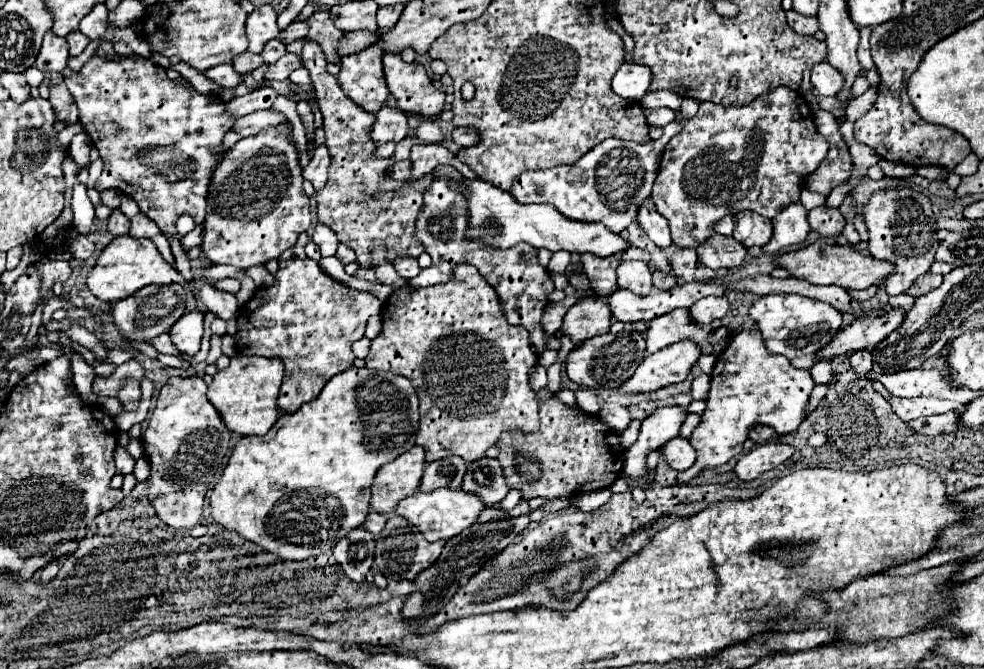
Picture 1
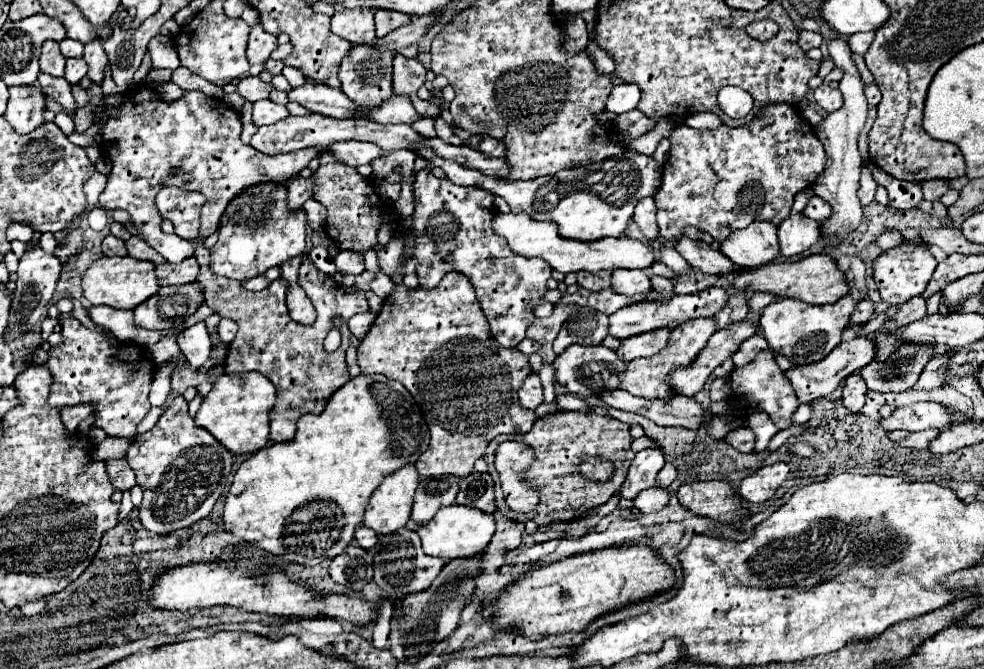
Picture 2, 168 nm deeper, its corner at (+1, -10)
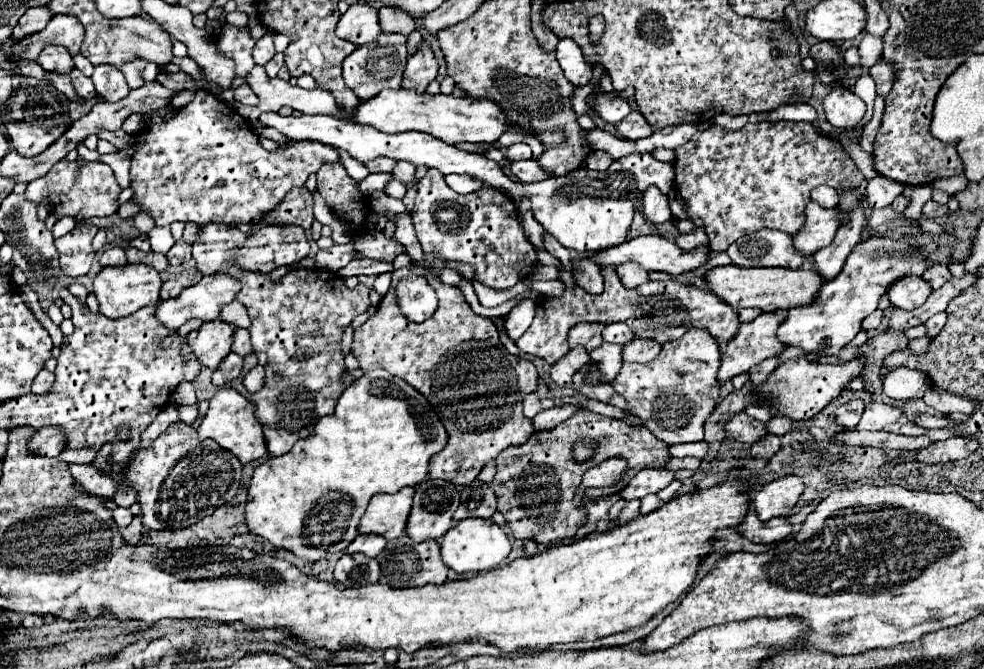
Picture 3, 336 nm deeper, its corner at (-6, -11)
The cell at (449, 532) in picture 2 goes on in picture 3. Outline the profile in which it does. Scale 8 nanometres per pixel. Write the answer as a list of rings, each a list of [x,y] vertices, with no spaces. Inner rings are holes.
[[[461,519],[461,521],[457,521],[457,525],[443,535],[439,547],[441,547],[443,563],[457,573],[489,571],[495,565],[499,565],[511,551],[511,543],[509,543],[507,535],[491,519]]]

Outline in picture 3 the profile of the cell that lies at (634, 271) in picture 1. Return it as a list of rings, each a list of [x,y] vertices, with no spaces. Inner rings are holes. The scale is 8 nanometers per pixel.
[[[619,265],[615,271],[617,271],[621,283],[627,289],[635,289],[635,287],[639,287],[639,285],[643,285],[643,283],[649,281],[647,271],[639,269],[639,265]]]

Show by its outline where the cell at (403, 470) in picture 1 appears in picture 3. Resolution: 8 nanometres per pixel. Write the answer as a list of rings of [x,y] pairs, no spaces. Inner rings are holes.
[[[403,487],[397,493],[381,493],[371,497],[369,507],[365,515],[359,521],[359,533],[377,533],[385,539],[397,539],[407,533],[407,517],[411,513],[411,503],[413,503],[413,493],[415,487]]]

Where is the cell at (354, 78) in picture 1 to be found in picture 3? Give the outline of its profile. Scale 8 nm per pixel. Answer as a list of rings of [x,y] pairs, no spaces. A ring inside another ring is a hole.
[[[381,33],[381,37],[375,43],[357,47],[345,61],[343,61],[343,79],[347,87],[361,99],[375,97],[381,89],[401,89],[401,77],[407,63],[407,37],[403,35],[387,35]]]

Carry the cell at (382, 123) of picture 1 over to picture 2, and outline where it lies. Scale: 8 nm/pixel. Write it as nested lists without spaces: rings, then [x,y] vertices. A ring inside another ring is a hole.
[[[186,92],[172,104],[154,94],[152,100],[134,106],[132,112],[128,106],[120,106],[118,116],[110,118],[100,130],[102,148],[112,160],[112,174],[108,176],[108,186],[100,196],[100,206],[104,210],[126,210],[132,216],[136,230],[166,262],[182,262],[194,254],[194,248],[204,238],[218,230],[224,208],[246,188],[266,182],[288,182],[322,152],[336,154],[336,158],[348,166],[370,164],[382,154],[382,148],[370,142],[336,142],[324,150],[304,148],[300,152],[266,156],[252,146],[242,144],[242,122],[238,116],[240,114],[222,98],[210,98],[202,92]],[[164,186],[196,190],[206,196],[206,204],[202,206],[202,230],[196,240],[188,242],[176,234],[162,232],[162,216],[158,214],[154,200]]]

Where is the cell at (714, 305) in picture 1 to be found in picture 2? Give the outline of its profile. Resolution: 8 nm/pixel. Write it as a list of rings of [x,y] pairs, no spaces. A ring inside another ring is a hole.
[[[694,318],[694,320],[688,320],[688,322],[680,324],[678,328],[674,328],[670,332],[668,346],[664,350],[660,350],[652,358],[638,358],[638,360],[632,360],[628,364],[628,368],[624,370],[624,376],[620,376],[620,388],[628,390],[634,396],[648,398],[648,400],[656,400],[656,398],[658,400],[670,400],[670,396],[676,394],[676,390],[668,382],[670,372],[676,370],[676,368],[684,368],[684,366],[692,364],[692,360],[696,360],[698,352],[702,352],[704,344],[708,342],[708,338],[714,332],[716,332],[714,318]]]

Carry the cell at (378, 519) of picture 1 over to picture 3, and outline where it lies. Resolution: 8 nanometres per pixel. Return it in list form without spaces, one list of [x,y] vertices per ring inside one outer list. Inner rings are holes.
[[[375,533],[357,535],[357,537],[349,543],[347,553],[363,553],[363,555],[367,555],[367,557],[375,557],[375,555],[379,555],[379,553],[383,551],[385,543],[387,543],[387,541],[385,541],[383,537],[379,537],[379,535],[375,535]]]

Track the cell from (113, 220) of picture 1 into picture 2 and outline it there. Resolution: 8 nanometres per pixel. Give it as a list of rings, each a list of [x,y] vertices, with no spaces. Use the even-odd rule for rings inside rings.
[[[106,236],[102,240],[102,254],[104,256],[126,256],[126,246],[116,236]]]

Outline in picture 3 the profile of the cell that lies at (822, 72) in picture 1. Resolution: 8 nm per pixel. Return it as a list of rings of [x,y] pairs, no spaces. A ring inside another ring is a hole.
[[[831,89],[829,95],[823,99],[823,109],[827,121],[837,129],[847,129],[857,125],[865,115],[865,103],[849,89]]]

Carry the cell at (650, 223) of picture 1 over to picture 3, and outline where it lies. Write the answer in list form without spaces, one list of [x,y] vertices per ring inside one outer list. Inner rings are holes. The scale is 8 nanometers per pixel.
[[[651,187],[651,189],[647,189],[647,193],[643,195],[643,215],[645,215],[651,223],[655,223],[655,225],[661,225],[661,223],[665,223],[665,221],[671,219],[669,201],[667,201],[667,197],[665,197],[659,189]]]

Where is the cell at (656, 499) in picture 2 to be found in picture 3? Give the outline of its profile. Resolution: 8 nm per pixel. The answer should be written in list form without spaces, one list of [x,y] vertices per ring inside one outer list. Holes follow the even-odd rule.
[[[633,499],[633,501],[625,503],[625,507],[623,507],[621,515],[619,515],[619,521],[621,521],[621,523],[627,523],[627,521],[639,517],[639,515],[641,515],[641,513],[639,513],[639,503],[641,503],[639,499]]]

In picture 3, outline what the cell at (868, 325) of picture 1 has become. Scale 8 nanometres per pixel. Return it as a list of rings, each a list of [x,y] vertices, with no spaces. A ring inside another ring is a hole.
[[[797,357],[797,359],[781,363],[773,371],[773,375],[763,385],[757,385],[755,389],[757,393],[763,393],[763,397],[771,393],[771,397],[775,397],[775,405],[779,405],[781,415],[793,421],[805,421],[817,415],[827,403],[837,399],[839,393],[847,387],[847,383],[861,375],[863,367],[865,367],[863,357],[855,357],[845,363],[827,363],[827,365],[817,363],[817,361],[807,361],[805,357]]]

